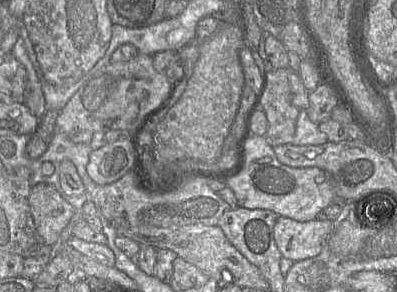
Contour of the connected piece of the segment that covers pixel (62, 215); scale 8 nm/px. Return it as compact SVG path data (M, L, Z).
M46 183L33 186L28 203L36 229L44 242L47 245L57 243L60 233L74 214L72 205L54 186Z

